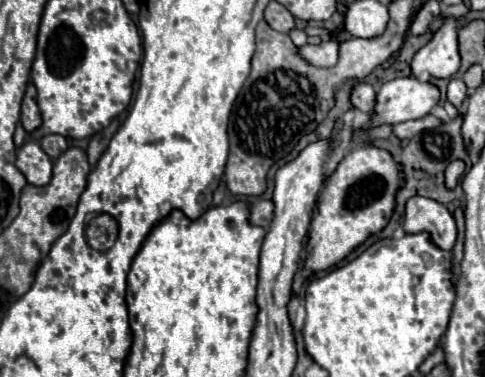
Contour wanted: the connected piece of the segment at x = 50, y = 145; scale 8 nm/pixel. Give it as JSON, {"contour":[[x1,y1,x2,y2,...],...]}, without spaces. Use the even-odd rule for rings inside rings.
{"contour":[[44,135,42,137,42,149,52,157,58,159,66,149,68,149,68,141,62,135]]}

